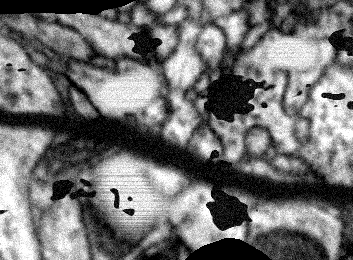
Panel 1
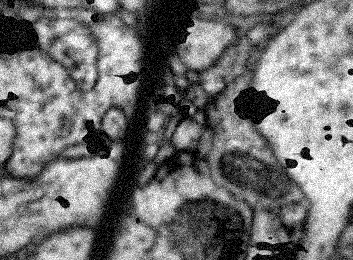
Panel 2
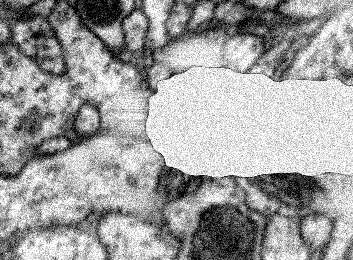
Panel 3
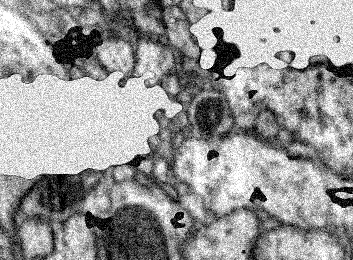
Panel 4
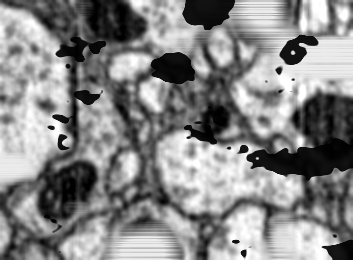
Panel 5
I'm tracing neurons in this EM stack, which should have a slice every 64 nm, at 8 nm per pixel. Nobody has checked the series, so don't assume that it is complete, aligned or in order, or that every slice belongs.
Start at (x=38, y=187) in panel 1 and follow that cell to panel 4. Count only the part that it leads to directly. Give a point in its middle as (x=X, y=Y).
(x=35, y=236)

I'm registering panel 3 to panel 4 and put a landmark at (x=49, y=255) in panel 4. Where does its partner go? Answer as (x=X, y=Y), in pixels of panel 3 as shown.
(x=303, y=255)

